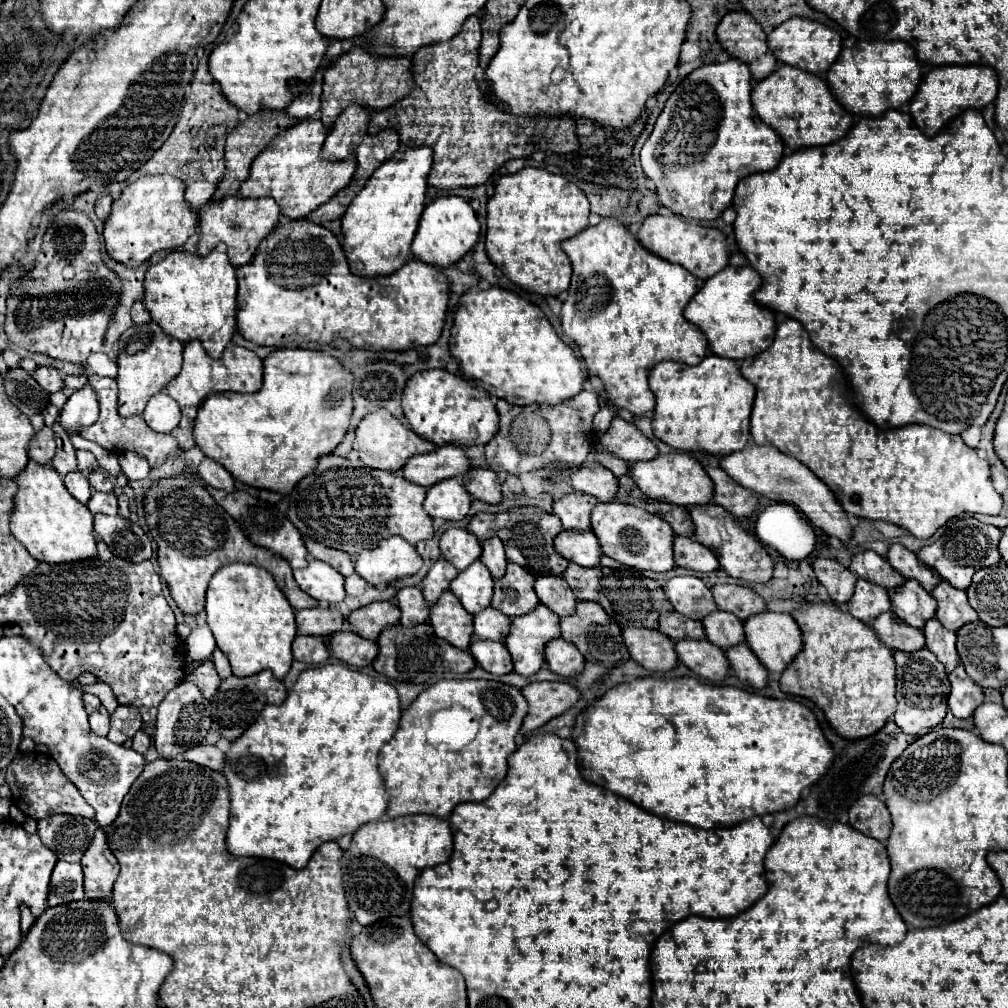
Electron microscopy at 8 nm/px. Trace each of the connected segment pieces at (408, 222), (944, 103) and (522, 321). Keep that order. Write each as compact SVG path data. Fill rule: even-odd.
M406 146L382 162L366 186L354 196L346 214L342 216L342 246L352 272L368 278L386 276L402 268L412 258L410 244L424 210L432 160L432 148Z
M984 64L936 66L922 78L922 84L910 102L910 114L914 118L914 124L922 132L934 136L942 128L946 128L944 124L948 120L960 116L960 112L968 108L984 108L986 104L994 102L996 94L998 94L998 76L990 66Z
M492 286L488 290L474 288L460 298L454 316L450 352L458 360L460 370L466 378L480 382L488 394L504 398L510 404L518 406L566 402L582 392L582 384L586 380L582 362L574 356L574 350L556 334L544 312L536 304L500 286Z

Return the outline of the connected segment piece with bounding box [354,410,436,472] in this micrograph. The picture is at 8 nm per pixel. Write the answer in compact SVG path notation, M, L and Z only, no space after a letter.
M378 410L374 414L368 414L360 426L356 428L356 438L354 438L354 450L358 452L360 460L368 468L378 468L386 472L396 472L404 466L404 462L414 456L414 454L426 454L432 452L436 446L418 434L414 434L410 428L406 428L398 418L394 418L390 412Z

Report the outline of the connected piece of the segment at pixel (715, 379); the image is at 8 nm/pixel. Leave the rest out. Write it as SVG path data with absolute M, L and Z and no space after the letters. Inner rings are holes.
M712 354L696 366L672 360L658 362L650 370L650 390L656 396L652 428L668 446L690 452L706 450L724 456L742 450L748 444L750 410L756 390L740 374L734 360Z

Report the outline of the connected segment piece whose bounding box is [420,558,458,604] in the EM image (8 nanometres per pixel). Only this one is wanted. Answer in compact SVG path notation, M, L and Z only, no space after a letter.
M444 558L436 560L436 562L432 564L432 568L428 570L428 574L424 576L424 580L420 582L420 590L422 590L424 598L426 598L426 602L428 602L428 604L434 604L434 602L438 600L438 596L440 596L444 590L448 590L450 582L452 582L456 576L458 576L458 570L456 570L450 562L446 562Z

